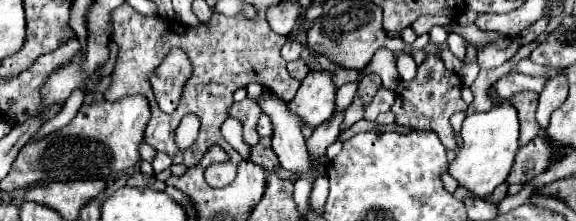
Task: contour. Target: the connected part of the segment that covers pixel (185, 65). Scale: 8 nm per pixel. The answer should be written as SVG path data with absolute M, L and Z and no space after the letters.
M172 48L162 64L152 72L148 82L154 88L154 96L162 112L170 114L176 110L184 84L192 76L192 62L188 60L186 52L180 48Z

